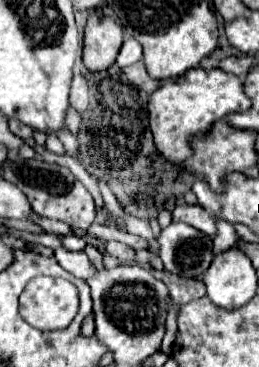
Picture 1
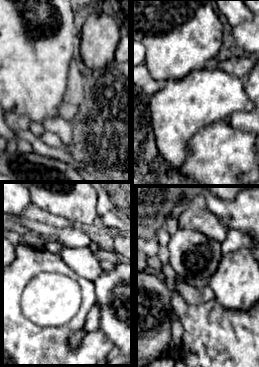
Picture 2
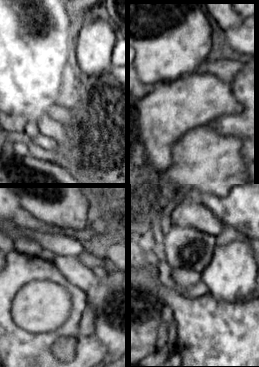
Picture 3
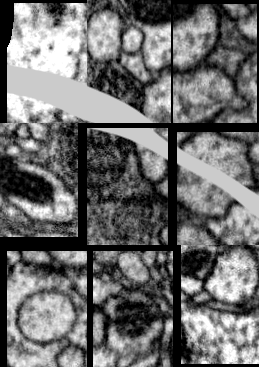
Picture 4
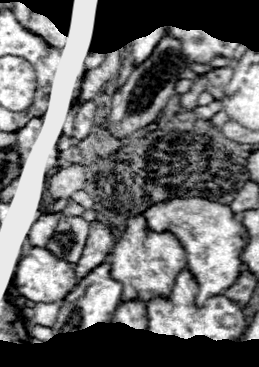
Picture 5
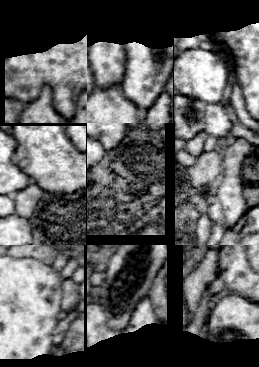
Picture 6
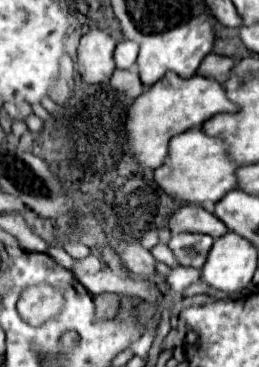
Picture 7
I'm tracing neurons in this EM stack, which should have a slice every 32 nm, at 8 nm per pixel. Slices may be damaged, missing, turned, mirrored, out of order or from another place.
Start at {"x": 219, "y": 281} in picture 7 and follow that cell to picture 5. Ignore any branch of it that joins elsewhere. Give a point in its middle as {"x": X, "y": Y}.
{"x": 41, "y": 276}

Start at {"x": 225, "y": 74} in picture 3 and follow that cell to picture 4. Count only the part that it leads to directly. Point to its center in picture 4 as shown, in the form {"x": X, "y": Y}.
{"x": 230, "y": 59}

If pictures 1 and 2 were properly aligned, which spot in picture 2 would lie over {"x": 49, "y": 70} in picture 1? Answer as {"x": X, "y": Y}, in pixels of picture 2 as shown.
{"x": 47, "y": 66}

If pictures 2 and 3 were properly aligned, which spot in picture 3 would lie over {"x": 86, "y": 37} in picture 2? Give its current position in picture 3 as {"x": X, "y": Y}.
{"x": 83, "y": 40}

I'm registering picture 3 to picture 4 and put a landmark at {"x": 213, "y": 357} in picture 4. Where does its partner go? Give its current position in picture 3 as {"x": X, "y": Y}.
{"x": 210, "y": 349}

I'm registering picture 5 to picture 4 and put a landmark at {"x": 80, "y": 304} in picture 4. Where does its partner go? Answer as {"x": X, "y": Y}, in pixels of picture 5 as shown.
{"x": 22, "y": 119}

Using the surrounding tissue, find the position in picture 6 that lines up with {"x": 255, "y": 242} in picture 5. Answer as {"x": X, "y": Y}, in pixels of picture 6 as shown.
{"x": 6, "y": 157}

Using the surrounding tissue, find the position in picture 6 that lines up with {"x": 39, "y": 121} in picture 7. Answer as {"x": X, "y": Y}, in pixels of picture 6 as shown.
{"x": 75, "y": 272}

